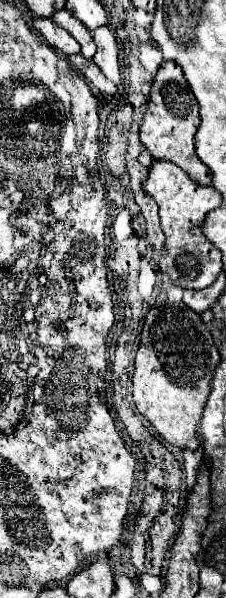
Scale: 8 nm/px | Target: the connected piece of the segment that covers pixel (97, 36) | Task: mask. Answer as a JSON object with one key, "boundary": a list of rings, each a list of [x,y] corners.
{"boundary":[[[102,26],[100,30],[94,30],[92,36],[98,46],[92,62],[102,70],[106,78],[110,78],[114,84],[120,84],[122,74],[120,74],[120,62],[118,62],[118,44],[114,34],[108,30],[108,26]]]}

